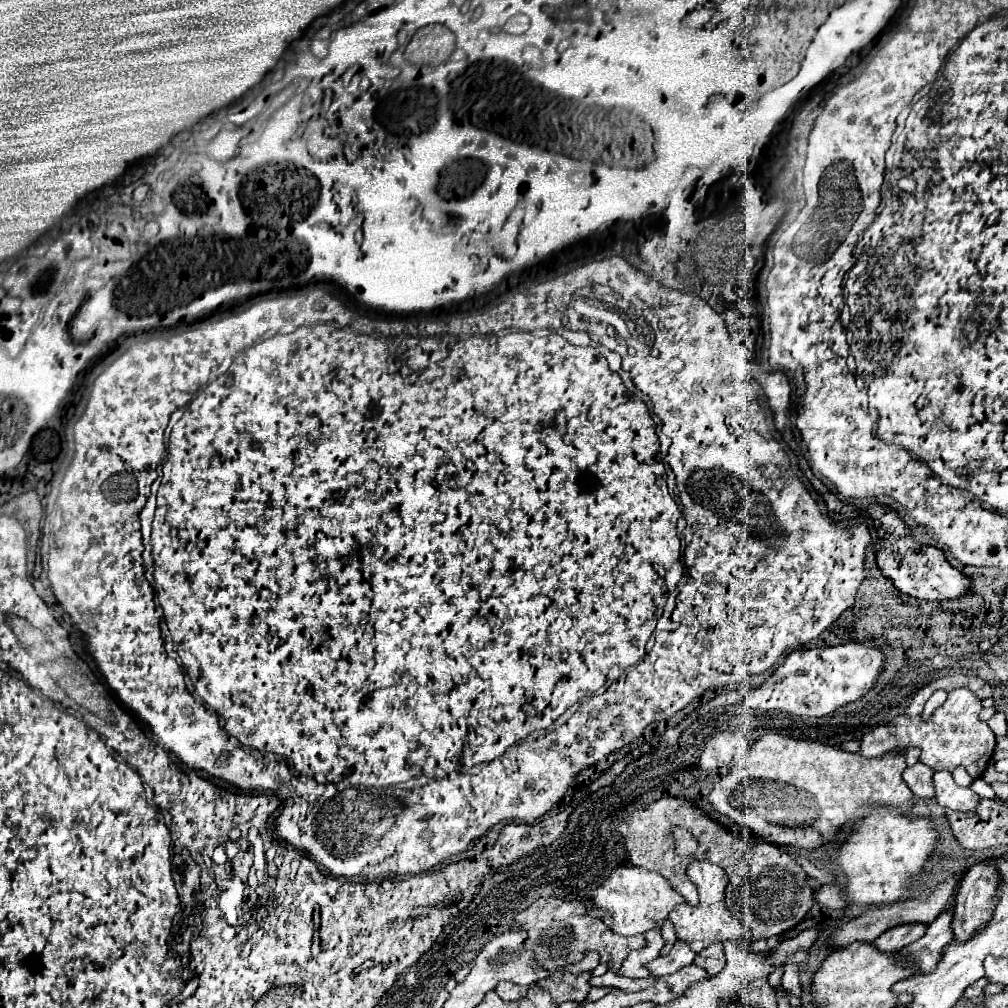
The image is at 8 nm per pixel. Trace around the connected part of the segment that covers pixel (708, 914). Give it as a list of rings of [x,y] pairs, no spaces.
[[[692,862],[688,866],[688,878],[698,886],[698,894],[700,894],[700,904],[694,908],[690,904],[680,904],[676,906],[676,910],[670,912],[670,922],[674,924],[676,936],[678,940],[686,942],[696,954],[700,954],[706,946],[714,944],[714,942],[744,942],[744,950],[750,950],[752,946],[752,934],[750,930],[736,920],[724,906],[724,890],[728,886],[728,878],[724,874],[722,868],[714,866],[714,864],[704,864],[704,862]]]

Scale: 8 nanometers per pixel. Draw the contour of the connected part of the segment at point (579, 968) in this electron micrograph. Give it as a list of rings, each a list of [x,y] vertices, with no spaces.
[[[588,952],[588,954],[584,954],[584,958],[582,958],[580,962],[576,962],[576,964],[566,964],[566,966],[564,966],[564,972],[574,972],[574,974],[592,972],[592,970],[598,966],[598,958],[600,958],[600,954]]]

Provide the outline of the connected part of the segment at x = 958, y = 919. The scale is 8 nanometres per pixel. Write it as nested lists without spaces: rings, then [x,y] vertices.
[[[986,860],[974,864],[956,896],[956,908],[954,908],[954,920],[952,920],[952,932],[954,940],[968,940],[978,934],[990,922],[998,900],[996,900],[996,868],[992,864],[986,864]]]

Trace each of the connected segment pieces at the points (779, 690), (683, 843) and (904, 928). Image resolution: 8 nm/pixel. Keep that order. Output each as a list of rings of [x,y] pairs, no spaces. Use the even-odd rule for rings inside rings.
[[[850,642],[832,648],[794,650],[760,688],[750,690],[748,702],[754,700],[754,710],[782,710],[794,716],[812,718],[828,716],[838,708],[860,700],[868,690],[872,690],[882,668],[884,654],[872,644]]]
[[[676,828],[672,830],[672,840],[676,842],[676,852],[680,856],[688,856],[688,854],[694,854],[696,848],[698,848],[698,842],[694,840],[694,836],[684,830],[684,828]]]
[[[902,924],[902,926],[894,926],[890,930],[886,930],[884,934],[880,934],[874,940],[874,946],[880,952],[898,952],[904,946],[916,942],[918,938],[922,938],[926,934],[928,924]]]

